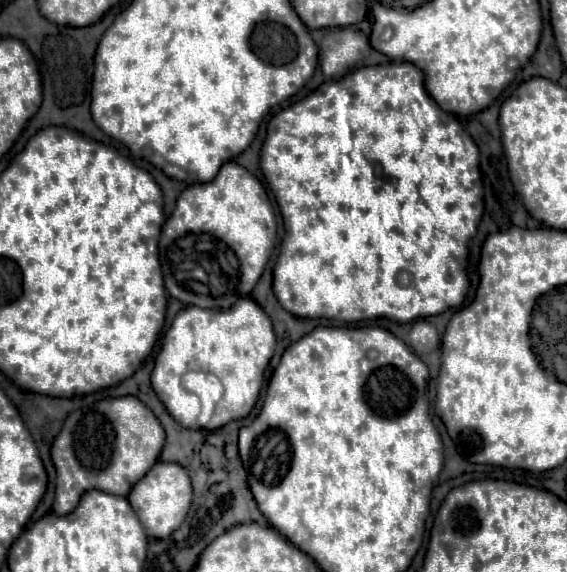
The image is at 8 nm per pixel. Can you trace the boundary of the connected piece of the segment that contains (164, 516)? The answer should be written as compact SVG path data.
M158 461L152 467L152 471L148 471L148 475L144 475L144 479L136 483L136 487L132 487L128 501L132 509L136 511L146 535L156 539L166 539L174 529L180 527L192 503L192 485L190 485L186 469L178 463Z

